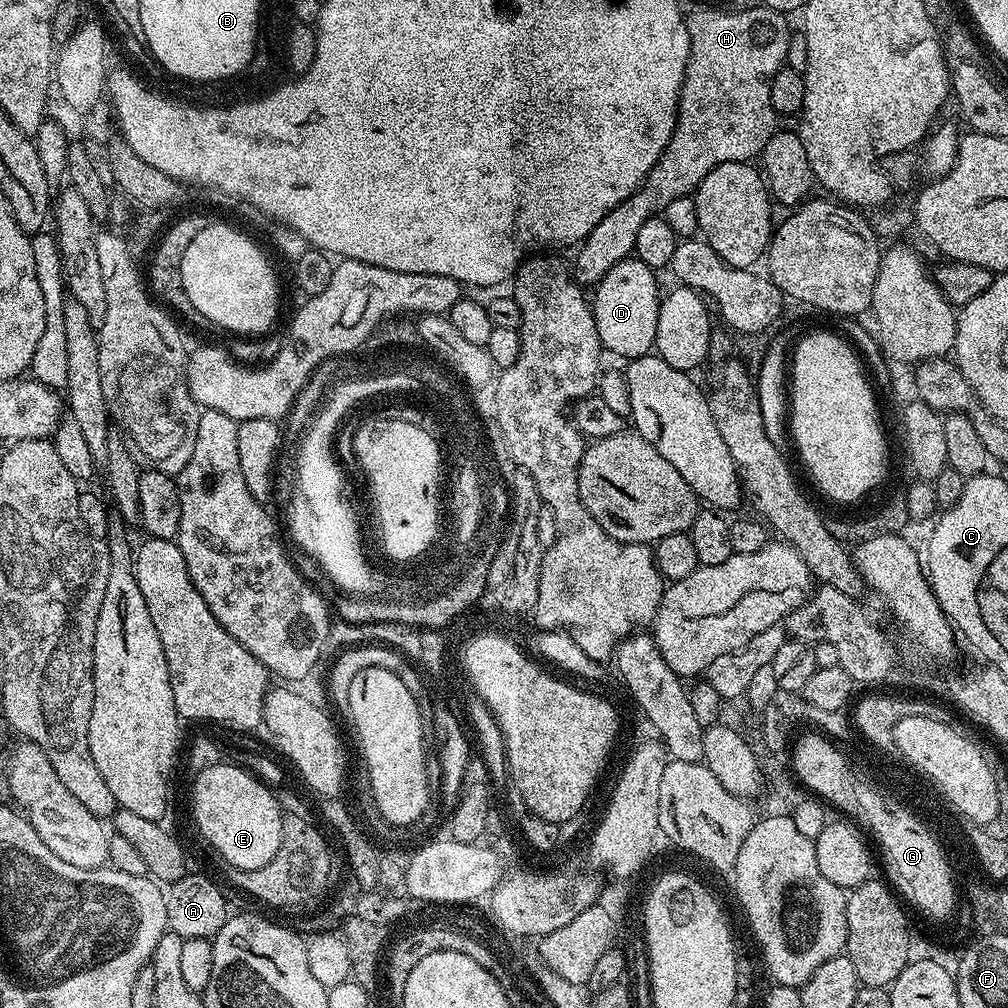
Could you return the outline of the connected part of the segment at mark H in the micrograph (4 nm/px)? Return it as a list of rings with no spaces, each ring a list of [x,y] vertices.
[[[757,6],[744,8],[741,12],[719,12],[716,8],[704,8],[701,12],[689,11],[686,19],[692,45],[684,71],[684,84],[680,88],[674,134],[660,155],[660,161],[640,183],[640,189],[626,198],[626,202],[610,210],[610,214],[606,214],[606,218],[602,218],[602,222],[598,222],[598,226],[594,226],[594,230],[590,230],[583,241],[579,249],[581,252],[576,256],[576,268],[574,264],[574,279],[581,286],[599,284],[605,274],[618,266],[618,262],[629,259],[636,251],[638,229],[652,216],[661,215],[664,208],[674,202],[674,198],[692,196],[702,178],[726,162],[748,162],[759,157],[766,142],[770,142],[778,130],[778,114],[770,102],[770,82],[774,74],[778,74],[778,70],[786,64],[786,50],[793,38],[793,33],[788,32],[789,17],[772,8]]]

